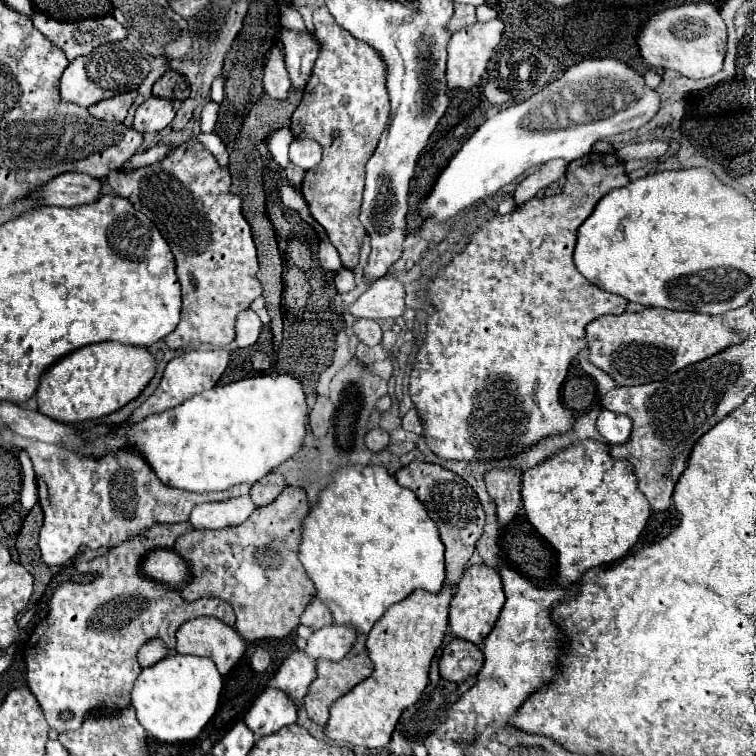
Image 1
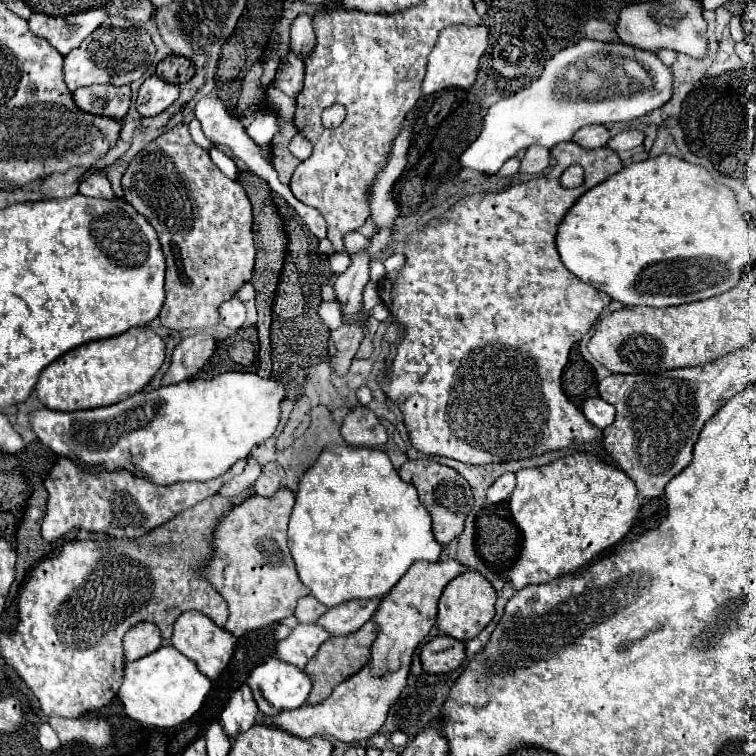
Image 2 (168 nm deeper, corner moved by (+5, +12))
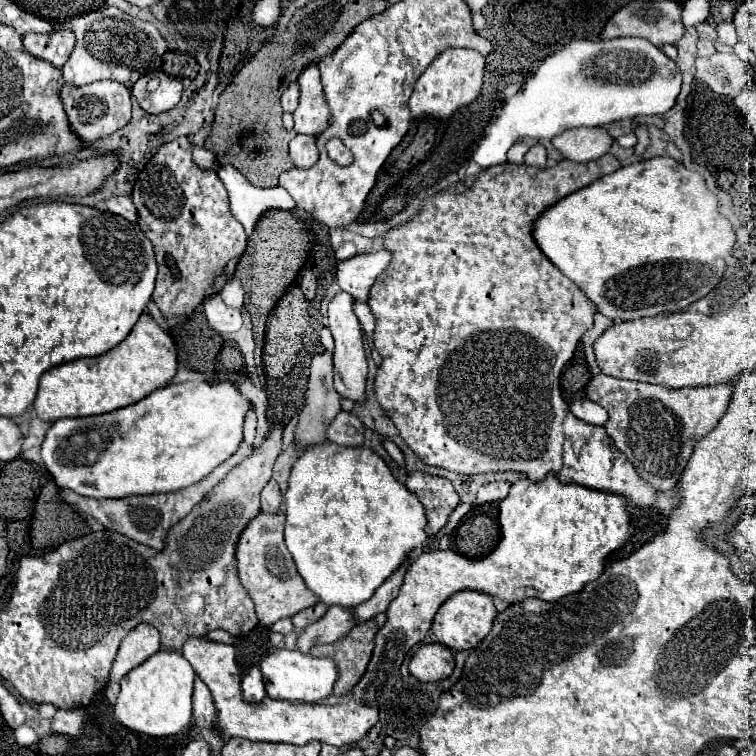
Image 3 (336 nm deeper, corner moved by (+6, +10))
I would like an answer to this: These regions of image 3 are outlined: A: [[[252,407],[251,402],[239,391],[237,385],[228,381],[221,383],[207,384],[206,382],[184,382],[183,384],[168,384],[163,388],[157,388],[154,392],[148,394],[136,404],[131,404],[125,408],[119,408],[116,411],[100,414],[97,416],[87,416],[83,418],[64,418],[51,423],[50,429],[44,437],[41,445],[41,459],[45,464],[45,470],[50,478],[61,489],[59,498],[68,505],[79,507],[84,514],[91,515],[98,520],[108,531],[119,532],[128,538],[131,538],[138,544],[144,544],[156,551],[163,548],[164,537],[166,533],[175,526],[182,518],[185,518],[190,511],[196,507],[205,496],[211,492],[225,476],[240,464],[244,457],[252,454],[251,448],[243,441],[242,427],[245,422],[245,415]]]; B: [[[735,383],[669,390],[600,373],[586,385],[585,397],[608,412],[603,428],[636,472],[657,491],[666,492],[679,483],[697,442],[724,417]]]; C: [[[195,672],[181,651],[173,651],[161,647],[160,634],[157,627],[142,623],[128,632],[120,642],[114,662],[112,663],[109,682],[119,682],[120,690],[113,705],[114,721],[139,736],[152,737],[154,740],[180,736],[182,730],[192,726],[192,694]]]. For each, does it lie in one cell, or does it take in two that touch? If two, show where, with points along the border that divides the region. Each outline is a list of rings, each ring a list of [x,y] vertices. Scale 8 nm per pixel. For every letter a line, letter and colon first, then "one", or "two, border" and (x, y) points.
A: two, border (242, 440), (235, 452), (206, 476), (174, 492), (98, 499), (71, 489), (61, 489)
B: one
C: two, border (161, 647), (142, 663), (130, 669), (119, 681)

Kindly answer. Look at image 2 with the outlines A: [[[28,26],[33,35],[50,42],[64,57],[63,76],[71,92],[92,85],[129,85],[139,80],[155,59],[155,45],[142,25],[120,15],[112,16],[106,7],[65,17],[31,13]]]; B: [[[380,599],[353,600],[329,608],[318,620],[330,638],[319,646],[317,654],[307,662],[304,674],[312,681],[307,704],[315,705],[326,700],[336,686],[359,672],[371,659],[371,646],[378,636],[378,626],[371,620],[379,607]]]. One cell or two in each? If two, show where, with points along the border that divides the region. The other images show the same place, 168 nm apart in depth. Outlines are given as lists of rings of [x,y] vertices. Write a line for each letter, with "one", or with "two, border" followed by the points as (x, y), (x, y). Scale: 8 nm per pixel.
A: two, border (110, 15), (87, 37), (64, 57)
B: two, border (370, 619), (346, 635), (330, 637)

